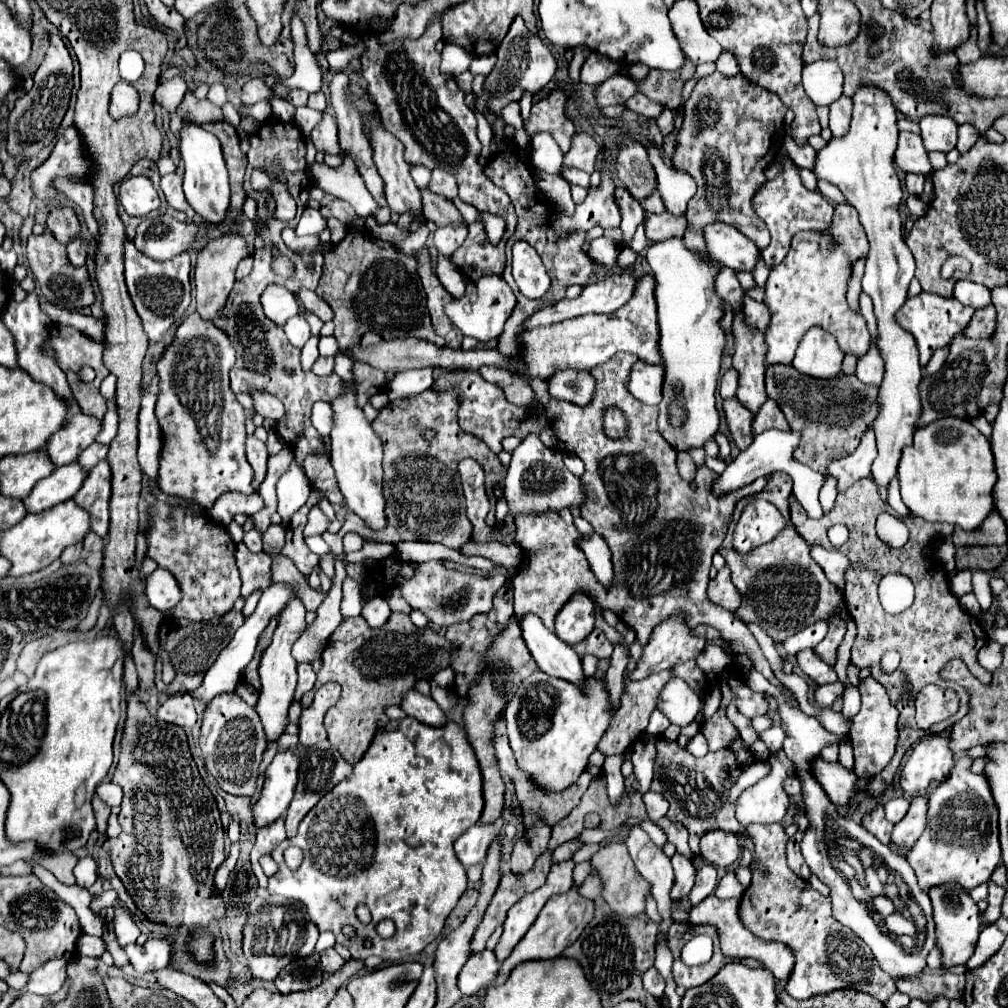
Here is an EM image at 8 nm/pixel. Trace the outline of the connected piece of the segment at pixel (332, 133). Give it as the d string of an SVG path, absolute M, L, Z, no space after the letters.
M324 111L322 121L312 129L310 137L316 149L324 149L326 153L340 153L338 135L336 135L336 119L328 111Z

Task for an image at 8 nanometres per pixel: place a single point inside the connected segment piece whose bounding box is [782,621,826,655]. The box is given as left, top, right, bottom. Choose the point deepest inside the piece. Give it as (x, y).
(807, 638)

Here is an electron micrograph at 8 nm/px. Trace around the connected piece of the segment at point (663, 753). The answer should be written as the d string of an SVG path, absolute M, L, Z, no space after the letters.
M664 737L656 739L656 761L654 761L654 781L650 785L652 791L662 793L670 809L666 817L670 821L678 821L688 829L690 849L698 855L698 837L702 837L708 829L724 829L742 833L742 825L734 817L736 805L728 803L728 791L740 775L740 763L730 749L720 749L716 753L708 751L702 759L692 757L684 751L676 741L668 741Z

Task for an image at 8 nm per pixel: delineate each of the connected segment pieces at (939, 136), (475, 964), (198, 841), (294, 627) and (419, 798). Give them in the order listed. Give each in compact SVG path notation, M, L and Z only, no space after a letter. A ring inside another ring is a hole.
M926 115L920 121L922 141L926 151L942 151L948 153L956 147L956 131L958 125L944 115Z
M484 949L478 953L472 953L466 961L466 965L460 969L458 975L458 989L466 995L478 993L482 985L492 983L492 977L498 973L500 963L494 957L494 951Z
M130 693L126 697L126 703L128 703L128 717L126 717L126 725L124 725L124 737L122 737L122 751L120 751L120 761L118 761L118 767L116 767L116 773L114 773L114 783L118 783L122 789L124 789L124 799L122 799L122 811L118 815L120 819L120 825L122 825L122 833L116 837L116 839L106 839L106 849L110 851L110 859L112 859L112 865L114 865L114 871L116 875L120 877L120 881L124 883L128 895L132 897L132 901L136 903L136 907L154 923L164 923L168 927L176 927L176 925L208 925L208 917L216 917L216 915L222 915L222 897L216 897L212 891L214 891L214 873L216 869L222 865L222 861L226 859L224 855L224 829L222 829L222 823L220 823L220 811L216 807L216 801L214 801L214 795L210 793L210 789L204 785L200 773L198 773L198 767L190 755L190 749L188 749L188 741L186 741L186 733L182 727L178 725L168 725L168 723L162 723L158 721L156 717L152 717L146 709L146 705L140 701L138 693Z
M294 597L292 601L288 601L288 605L284 605L284 609L280 611L278 615L278 627L274 631L274 639L270 643L270 647L264 651L262 655L262 661L260 661L260 681L262 681L262 691L260 691L260 699L258 699L258 705L256 705L256 711L262 719L262 725L264 725L264 731L266 731L266 737L268 741L276 741L280 733L284 733L288 721L286 721L286 715L288 715L288 707L290 707L290 701L294 697L294 691L296 691L296 659L292 657L292 645L294 641L304 633L306 629L306 621L304 621L304 615L306 615L306 609L304 609L304 603Z
M412 717L388 721L376 731L368 753L364 753L364 759L354 765L350 777L340 781L314 805L308 817L300 823L296 837L282 841L272 851L272 857L278 863L278 873L270 877L268 891L302 901L318 929L334 931L354 959L374 955L386 961L398 961L418 955L442 933L446 917L466 891L466 869L454 853L454 841L480 819L482 807L482 773L466 731L462 731L452 719L448 719L444 727L428 727ZM286 845L300 845L304 851L304 863L296 871L290 871L284 863L282 853L286 851ZM358 903L368 905L372 913L370 925L362 925L354 915ZM382 919L392 919L396 923L396 933L390 938L382 938L376 933L376 925ZM346 923L356 929L354 937L344 937L342 927ZM364 937L372 939L370 948L362 945Z

